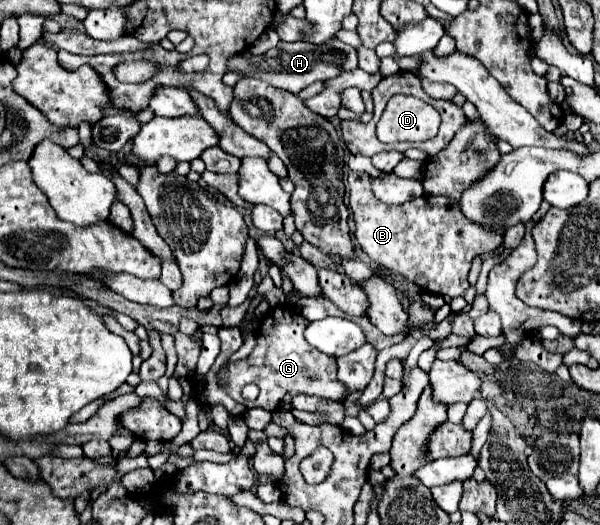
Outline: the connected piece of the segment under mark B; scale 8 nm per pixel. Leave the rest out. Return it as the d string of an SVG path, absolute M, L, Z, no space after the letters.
M349 171L349 206L355 220L355 240L361 250L385 270L405 276L423 292L439 296L463 296L469 288L467 272L477 254L491 252L501 246L503 238L491 234L477 224L471 224L455 206L443 196L425 194L407 204L391 206L373 194L373 178L365 172Z

